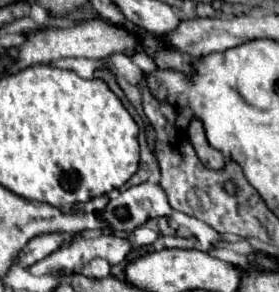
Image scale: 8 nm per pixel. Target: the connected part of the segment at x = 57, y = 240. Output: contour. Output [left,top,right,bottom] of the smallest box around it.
[19,233,63,267]

